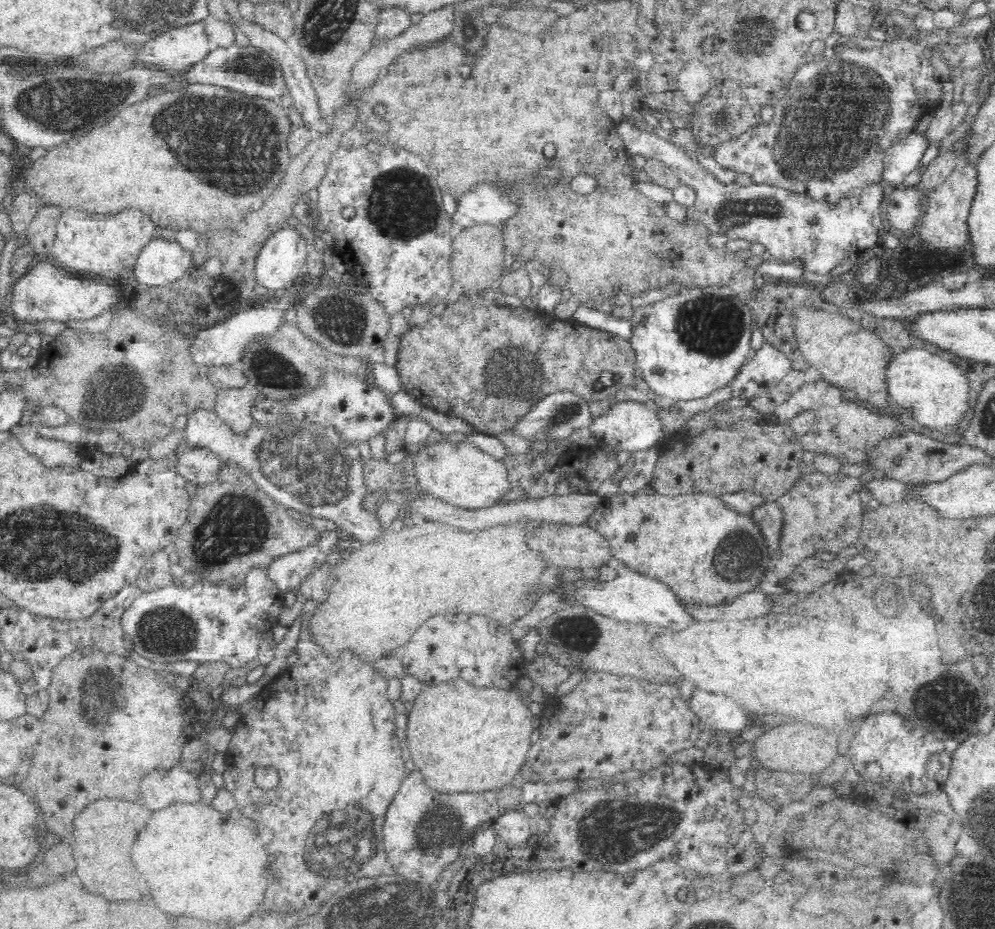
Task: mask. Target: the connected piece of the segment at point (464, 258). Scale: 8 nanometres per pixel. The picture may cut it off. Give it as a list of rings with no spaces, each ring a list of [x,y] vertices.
[[[480,224],[480,226],[474,226],[472,230],[466,228],[464,232],[460,232],[460,236],[456,238],[456,246],[454,246],[456,254],[452,254],[450,266],[452,266],[452,274],[454,274],[453,282],[463,288],[462,293],[465,295],[474,293],[474,295],[481,296],[492,286],[493,280],[502,274],[505,251],[502,242],[504,242],[502,232],[498,230],[498,226],[490,226],[490,224]]]

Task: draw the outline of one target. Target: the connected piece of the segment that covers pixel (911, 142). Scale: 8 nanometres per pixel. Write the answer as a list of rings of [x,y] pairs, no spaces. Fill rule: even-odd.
[[[926,131],[908,134],[887,151],[886,171],[883,175],[884,186],[888,189],[903,186],[905,178],[917,170],[924,152],[931,145]]]

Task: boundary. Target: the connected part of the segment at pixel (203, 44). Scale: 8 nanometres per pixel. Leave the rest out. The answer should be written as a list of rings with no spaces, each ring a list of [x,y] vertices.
[[[198,19],[198,22],[183,23],[168,32],[162,31],[142,48],[140,60],[161,68],[164,66],[172,73],[182,73],[210,52],[210,40],[206,34],[208,21]]]

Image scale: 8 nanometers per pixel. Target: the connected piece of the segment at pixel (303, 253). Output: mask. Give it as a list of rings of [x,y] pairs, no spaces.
[[[282,226],[263,243],[256,262],[259,288],[280,293],[302,276],[311,247],[295,228]]]

